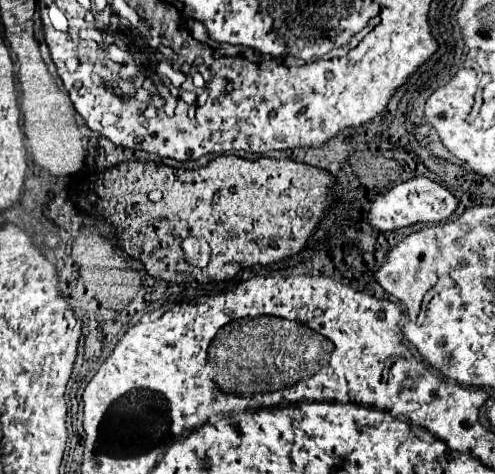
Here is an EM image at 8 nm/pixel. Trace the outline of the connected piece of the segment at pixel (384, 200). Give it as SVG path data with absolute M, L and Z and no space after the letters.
M412 177L410 181L398 183L372 199L368 209L368 223L378 231L396 231L416 221L444 221L456 209L456 205L456 197L436 181L426 177Z

